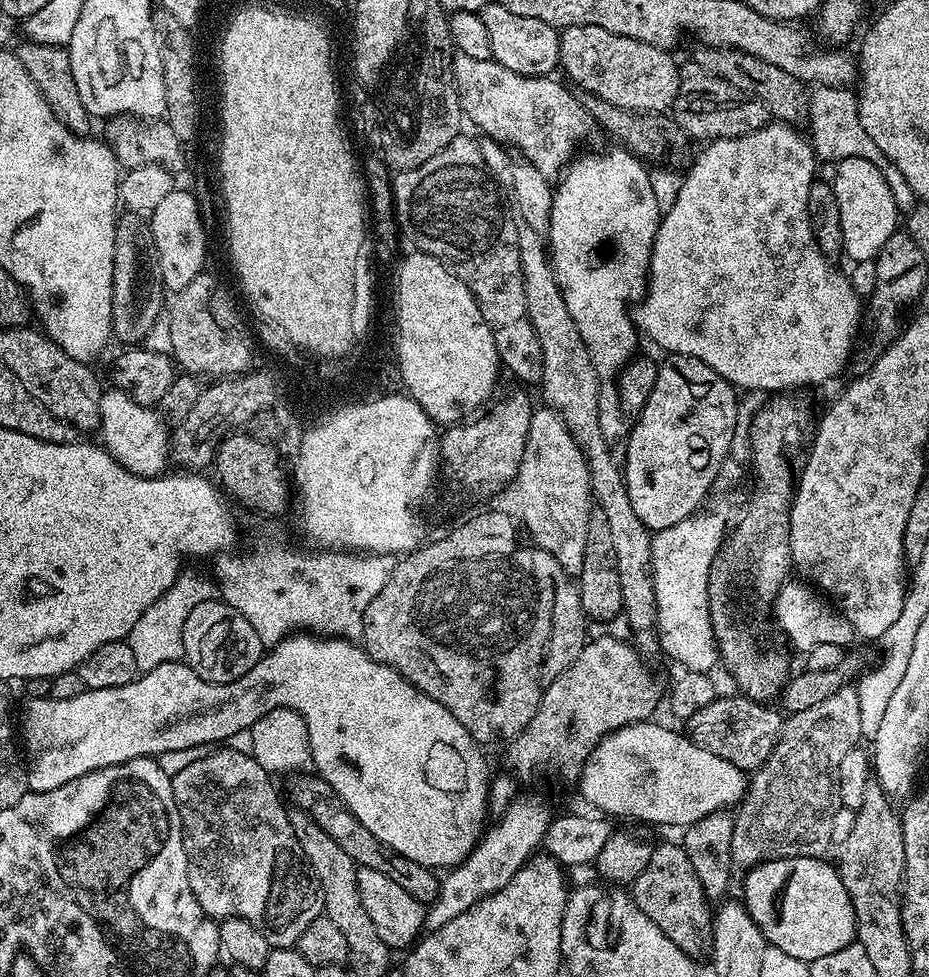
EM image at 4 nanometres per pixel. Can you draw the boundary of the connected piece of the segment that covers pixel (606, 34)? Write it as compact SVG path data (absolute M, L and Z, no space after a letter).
M570 26L560 32L559 67L562 72L564 68L565 74L569 76L567 79L577 89L585 88L583 91L587 95L597 96L606 102L614 102L614 106L622 106L622 110L631 112L664 114L671 109L674 98L678 94L680 81L680 64L672 55L671 51L658 46L650 46L646 42L626 38L622 34L602 30L602 26Z

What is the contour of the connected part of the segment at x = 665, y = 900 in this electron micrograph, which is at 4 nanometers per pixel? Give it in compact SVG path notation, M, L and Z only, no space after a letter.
M679 843L656 844L650 854L650 862L642 874L630 886L632 900L678 946L693 958L707 957L712 951L712 917L713 905L704 893L702 882L690 866L690 858Z

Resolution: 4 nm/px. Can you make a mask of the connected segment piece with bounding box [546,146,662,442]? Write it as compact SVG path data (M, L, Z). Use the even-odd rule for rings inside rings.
M623 146L615 147L605 152L592 152L589 156L577 155L568 165L559 177L560 185L557 183L552 193L552 213L546 233L552 269L556 272L566 310L570 310L570 318L574 318L574 326L578 326L578 334L582 334L582 342L586 342L586 350L590 350L590 362L594 362L594 370L601 379L598 426L602 426L602 434L609 442L615 441L622 421L615 379L637 351L638 329L630 315L630 305L643 297L647 289L652 243L662 215L654 190L650 190L649 169L644 168L645 161Z

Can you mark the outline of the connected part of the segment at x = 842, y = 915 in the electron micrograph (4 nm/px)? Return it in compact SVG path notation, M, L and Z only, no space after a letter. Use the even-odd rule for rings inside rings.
M795 856L794 858L778 858L767 860L755 868L749 868L744 875L744 896L742 903L754 922L762 930L765 941L771 947L790 954L790 958L813 961L826 954L834 954L834 950L842 950L842 946L856 940L856 919L854 906L850 902L850 894L846 894L846 886L842 886L842 878L835 863L827 864L827 859L819 856Z

